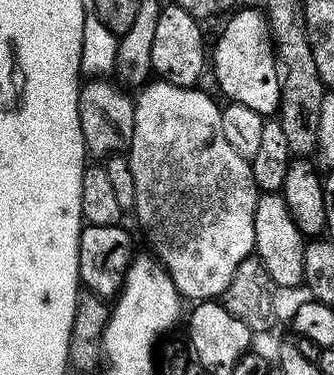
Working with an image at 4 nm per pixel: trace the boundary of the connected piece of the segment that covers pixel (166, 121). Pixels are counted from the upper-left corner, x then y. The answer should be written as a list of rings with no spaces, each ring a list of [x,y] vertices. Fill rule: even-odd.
[[[153,79],[138,93],[141,94],[136,94],[135,97],[135,127],[133,128],[133,136],[129,139],[127,150],[131,179],[135,179],[135,203],[137,204],[135,216],[137,216],[138,223],[141,224],[142,231],[145,232],[146,239],[149,240],[150,247],[153,248],[150,249],[152,256],[160,261],[161,266],[165,268],[169,278],[175,283],[175,287],[181,293],[182,298],[189,300],[190,297],[190,302],[193,303],[220,298],[225,292],[227,283],[231,283],[231,275],[235,275],[235,267],[239,267],[239,263],[243,263],[243,259],[247,259],[254,252],[255,207],[257,206],[259,190],[253,178],[249,161],[243,155],[239,155],[239,151],[235,151],[235,147],[231,147],[231,143],[227,143],[227,138],[223,135],[223,123],[221,122],[222,106],[220,104],[216,105],[201,90],[201,87],[184,89],[160,79]]]

